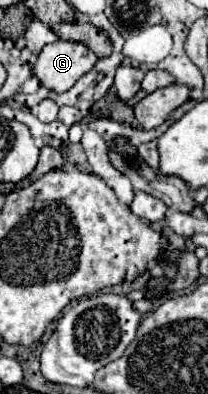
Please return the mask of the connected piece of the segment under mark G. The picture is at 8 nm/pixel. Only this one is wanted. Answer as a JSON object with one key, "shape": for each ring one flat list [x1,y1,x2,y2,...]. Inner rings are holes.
{"shape":[[56,41,46,45,38,53,38,61,32,67,32,73,40,83,56,93,68,91,84,73,96,65,98,57,80,43]]}

